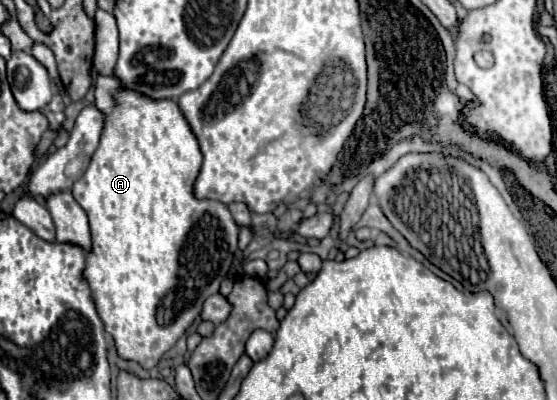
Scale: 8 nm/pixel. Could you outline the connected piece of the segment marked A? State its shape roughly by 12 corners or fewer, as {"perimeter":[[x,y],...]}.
{"perimeter":[[95,80],[71,192],[117,354],[155,368],[219,292],[239,226],[197,200],[173,100]]}

